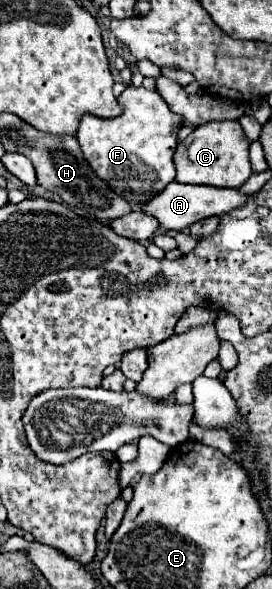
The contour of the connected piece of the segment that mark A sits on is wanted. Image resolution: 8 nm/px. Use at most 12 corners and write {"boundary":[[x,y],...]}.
{"boundary":[[171,182],[141,206],[181,232],[245,204],[233,188]]}

